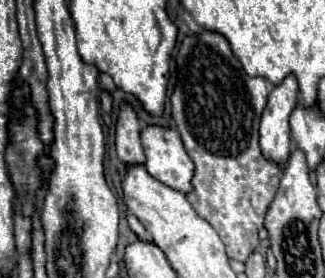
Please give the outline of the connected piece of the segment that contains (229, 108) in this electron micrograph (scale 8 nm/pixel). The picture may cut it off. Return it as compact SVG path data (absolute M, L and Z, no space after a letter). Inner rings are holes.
M207 30L181 40L175 52L175 66L177 82L171 94L171 116L177 124L185 150L195 164L191 180L193 190L185 196L195 212L217 230L221 242L225 244L227 256L243 262L259 246L257 232L263 228L267 204L271 204L271 196L275 196L275 188L279 188L281 166L273 160L267 160L259 148L259 120L269 94L267 80L251 78L233 54L227 38L219 32Z

